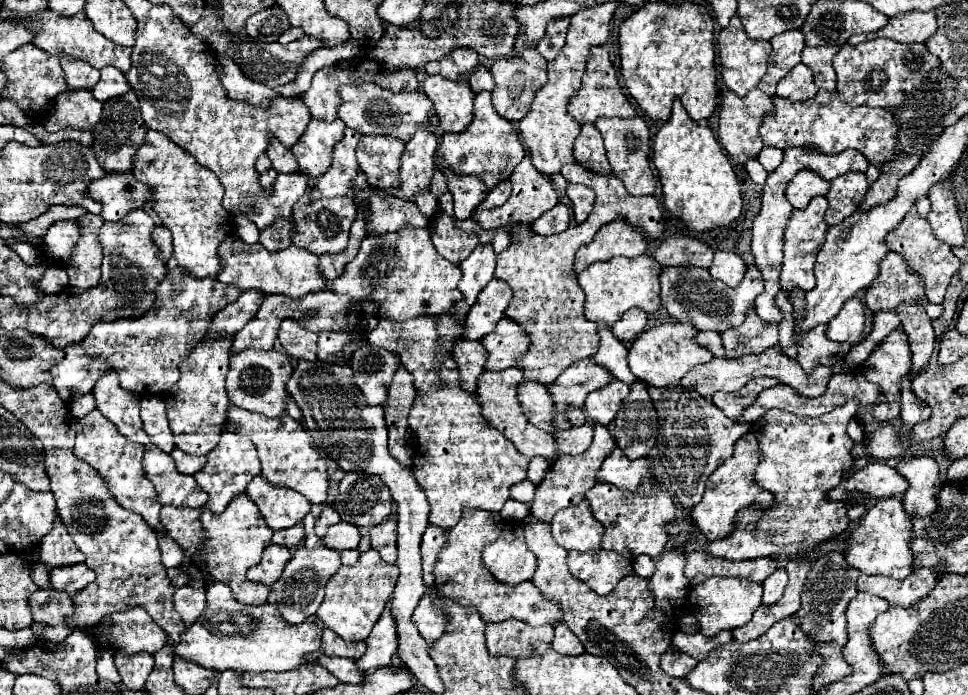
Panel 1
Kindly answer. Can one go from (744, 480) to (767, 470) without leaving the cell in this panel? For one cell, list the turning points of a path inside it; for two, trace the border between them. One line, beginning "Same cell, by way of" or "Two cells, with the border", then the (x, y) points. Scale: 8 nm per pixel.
Two cells, with the border (773, 498), (771, 492), (765, 491), (764, 489), (760, 490), (759, 487), (755, 485), (754, 482), (755, 471), (761, 460), (758, 445)

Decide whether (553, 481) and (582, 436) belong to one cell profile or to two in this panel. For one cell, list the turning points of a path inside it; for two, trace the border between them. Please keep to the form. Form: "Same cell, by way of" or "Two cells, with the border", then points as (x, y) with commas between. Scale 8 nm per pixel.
Two cells, with the border (551, 460), (556, 461), (564, 455), (584, 454), (590, 448), (593, 438), (597, 434), (597, 428)

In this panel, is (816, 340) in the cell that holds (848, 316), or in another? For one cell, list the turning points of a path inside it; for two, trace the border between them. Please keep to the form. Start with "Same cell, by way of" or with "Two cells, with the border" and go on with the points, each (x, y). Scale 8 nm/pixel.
Two cells, with the border (827, 324), (826, 336), (830, 340), (836, 342), (849, 342), (852, 345)

